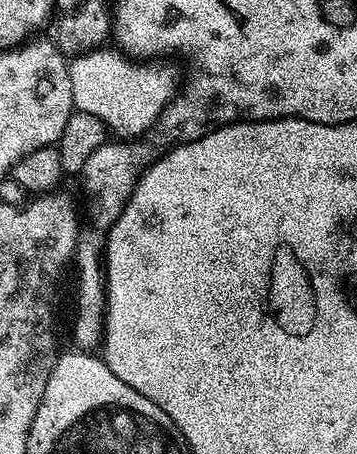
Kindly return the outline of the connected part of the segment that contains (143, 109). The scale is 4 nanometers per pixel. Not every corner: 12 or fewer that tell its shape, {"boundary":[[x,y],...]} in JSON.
{"boundary":[[110,46],[69,63],[76,111],[127,141],[173,95],[155,61]]}

